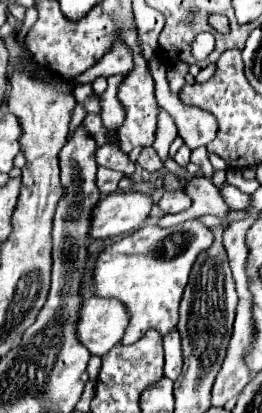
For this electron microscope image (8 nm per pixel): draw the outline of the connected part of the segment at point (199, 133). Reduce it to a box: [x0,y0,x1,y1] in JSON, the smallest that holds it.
[148,58,218,150]

